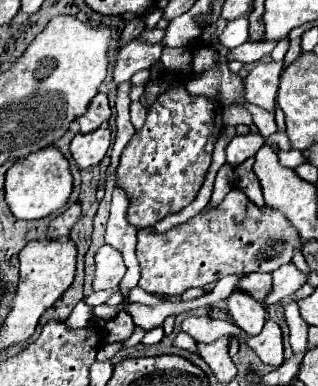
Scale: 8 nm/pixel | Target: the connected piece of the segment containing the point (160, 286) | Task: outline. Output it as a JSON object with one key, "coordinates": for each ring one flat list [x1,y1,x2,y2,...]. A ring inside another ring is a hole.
{"coordinates":[[233,188,225,200,209,210,205,208,193,220,171,228,169,232,153,232,153,228,137,230,137,260,141,266,139,286,149,294,181,296,187,288,209,286,227,274,251,274,273,272,281,264,291,262,293,250,301,248,297,230,273,208,241,208,241,200,247,200,245,192],[245,220,245,224,237,224]]}

